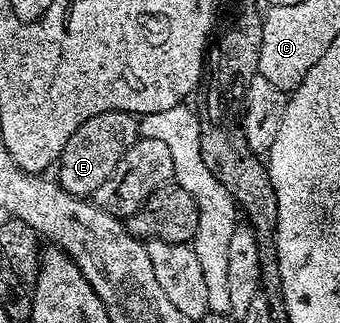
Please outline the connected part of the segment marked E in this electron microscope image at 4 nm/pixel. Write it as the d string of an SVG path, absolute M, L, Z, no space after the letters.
M110 110L89 116L89 120L85 120L85 124L81 124L77 132L73 132L73 136L69 136L69 144L65 144L61 152L57 163L58 189L78 198L93 196L97 188L101 188L101 184L105 184L105 180L113 176L117 160L121 160L121 156L125 156L125 152L129 152L129 148L139 138L139 118L134 114Z

